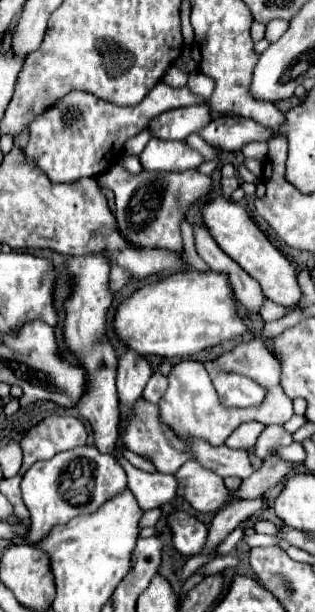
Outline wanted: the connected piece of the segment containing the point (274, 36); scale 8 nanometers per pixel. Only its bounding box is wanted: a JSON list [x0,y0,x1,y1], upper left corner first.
[265,21,289,43]

